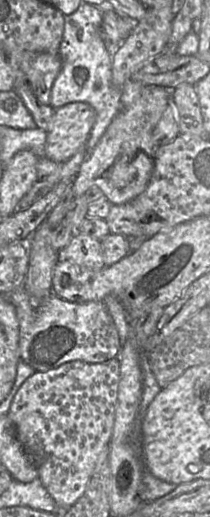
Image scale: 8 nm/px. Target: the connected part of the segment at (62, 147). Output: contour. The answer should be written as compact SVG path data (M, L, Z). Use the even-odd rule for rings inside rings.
M84 102L55 109L47 129L45 156L54 162L66 162L84 151L95 121L95 110Z

